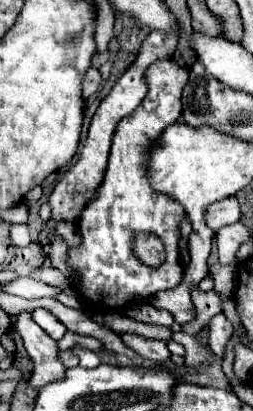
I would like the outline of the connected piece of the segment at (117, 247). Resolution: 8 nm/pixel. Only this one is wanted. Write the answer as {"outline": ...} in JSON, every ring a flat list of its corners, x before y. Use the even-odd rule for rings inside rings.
{"outline":[[159,59,145,71,143,77,149,91,143,103,117,125,105,179,99,187,97,199,87,205,79,221,81,245,69,249,69,265,79,273,79,295,87,295,87,289,91,287,97,295,87,297,87,301,107,309,125,307,135,299,147,299,153,293,175,287,183,281,177,231,185,211,179,207,179,203,175,203,175,199,167,199,167,195,157,193,151,183,147,183,147,151,151,149,151,143,159,139,165,127,175,123,181,115,181,91,187,83,189,69,177,65,175,61],[135,231,151,231,163,239,167,259,161,267,147,267,133,255,131,241]]}

